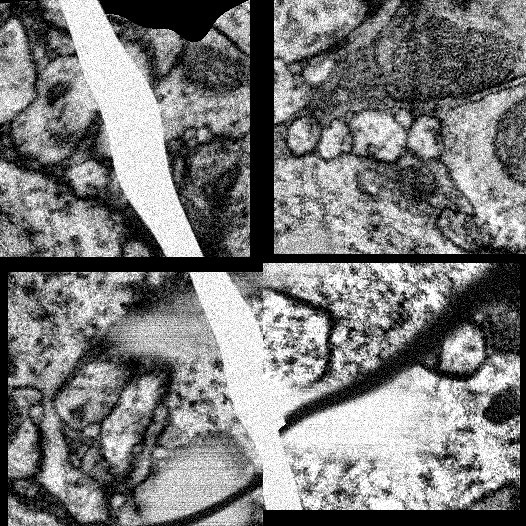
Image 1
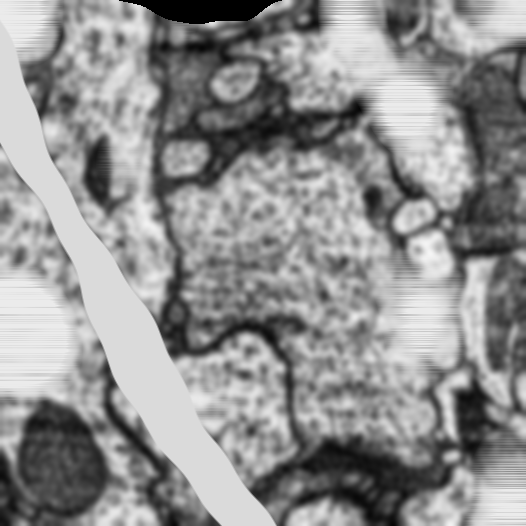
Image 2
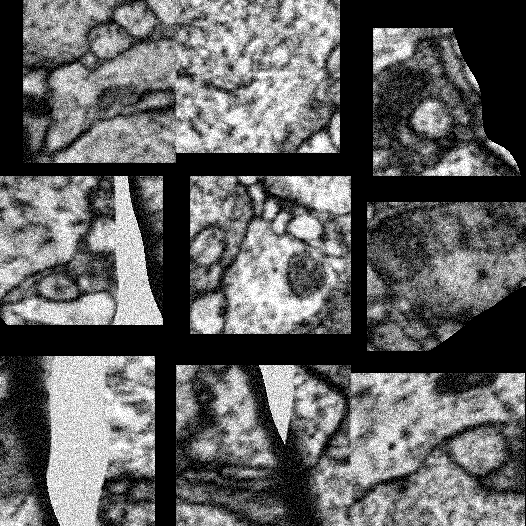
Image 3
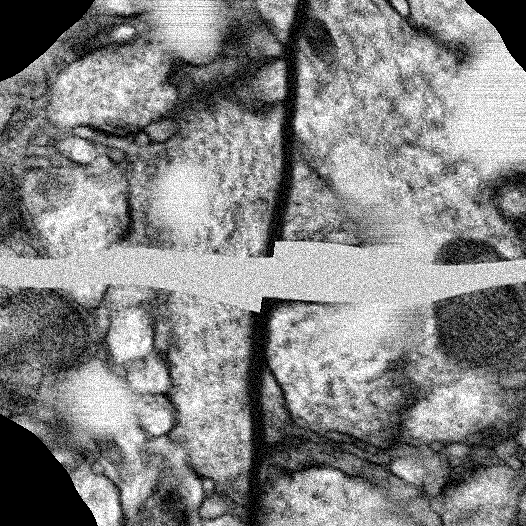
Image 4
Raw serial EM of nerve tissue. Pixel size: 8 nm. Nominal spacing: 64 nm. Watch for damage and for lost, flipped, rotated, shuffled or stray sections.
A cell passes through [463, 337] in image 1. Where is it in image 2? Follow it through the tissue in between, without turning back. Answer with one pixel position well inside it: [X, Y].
[182, 159]

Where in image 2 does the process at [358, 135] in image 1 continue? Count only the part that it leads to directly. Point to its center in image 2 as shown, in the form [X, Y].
[428, 253]

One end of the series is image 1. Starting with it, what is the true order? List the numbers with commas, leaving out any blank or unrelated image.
1, 3, 4, 2

